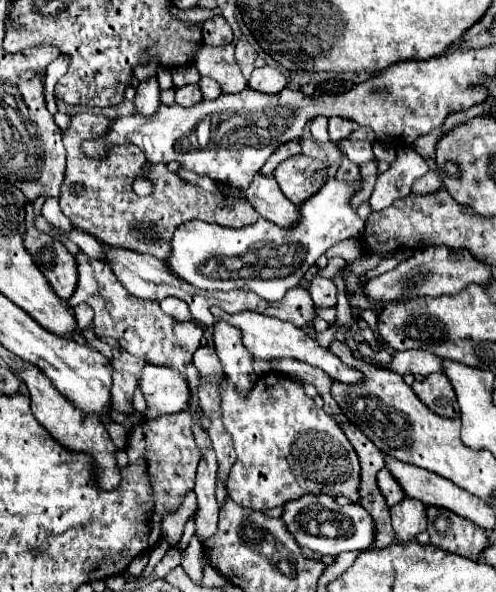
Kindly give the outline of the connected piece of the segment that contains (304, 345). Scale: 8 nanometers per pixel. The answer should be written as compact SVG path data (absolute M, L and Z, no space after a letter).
M211 307L211 313L213 313L215 319L223 319L223 321L235 325L237 329L241 329L243 343L253 357L261 357L261 359L267 359L267 361L283 359L283 357L299 359L299 361L305 361L309 365L323 369L331 379L337 379L341 383L357 383L357 379L361 379L359 371L353 371L349 365L341 363L341 359L337 359L329 349L319 347L303 329L295 327L293 323L285 323L285 321L279 321L275 317L267 317L267 315L261 315L261 313L255 313L255 311L239 311L239 313L229 315L219 307Z

